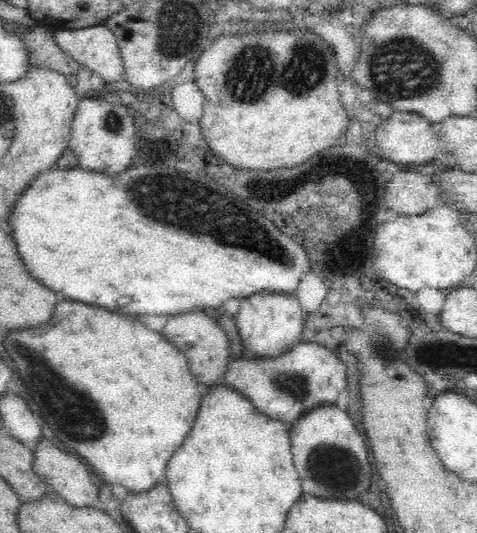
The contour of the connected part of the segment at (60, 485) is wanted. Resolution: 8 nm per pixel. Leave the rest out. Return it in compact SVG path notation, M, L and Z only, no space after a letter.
M40 438L34 446L33 470L43 479L52 492L57 493L73 507L93 507L98 500L96 483L91 481L85 463L79 461L77 454L69 454L67 450L57 448L49 439Z

